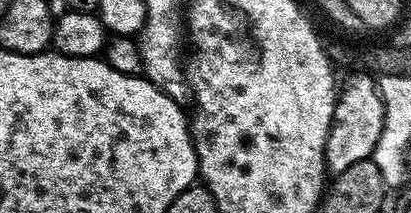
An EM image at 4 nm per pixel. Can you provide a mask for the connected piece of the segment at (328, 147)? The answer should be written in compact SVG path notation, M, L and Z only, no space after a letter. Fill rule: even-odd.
M358 71L347 81L347 86L338 90L333 119L327 132L327 142L323 150L327 165L327 173L334 175L345 171L345 167L353 167L353 163L361 163L372 156L377 147L381 131L385 125L385 107L382 95L379 94L379 82L370 72Z

